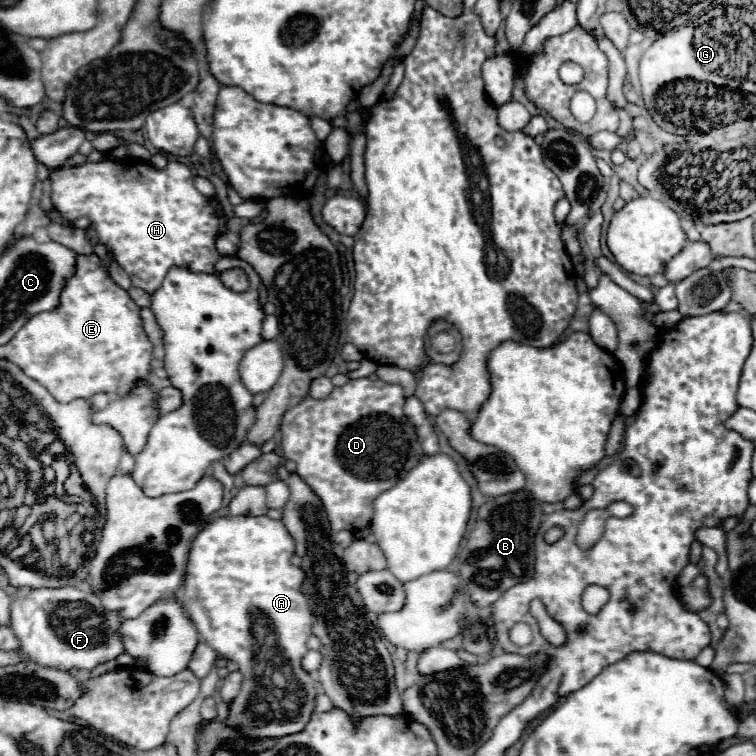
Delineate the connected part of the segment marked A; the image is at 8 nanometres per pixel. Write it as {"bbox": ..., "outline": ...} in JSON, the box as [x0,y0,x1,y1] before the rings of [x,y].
{"bbox":[184,516,318,738],"outline":[[[268,516],[216,518],[200,530],[190,548],[184,582],[184,608],[202,640],[240,666],[240,674],[244,676],[242,690],[236,700],[232,700],[230,716],[224,722],[236,726],[246,738],[280,738],[300,732],[314,710],[314,696],[318,690],[312,676],[300,666],[302,656],[308,652],[306,640],[312,634],[312,608],[308,608],[308,598],[300,592],[304,572],[290,564],[292,554],[292,536],[288,536],[280,520]]]}

